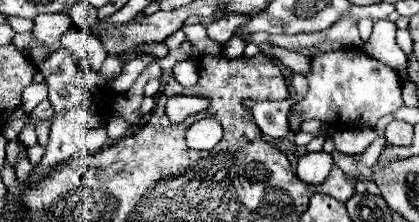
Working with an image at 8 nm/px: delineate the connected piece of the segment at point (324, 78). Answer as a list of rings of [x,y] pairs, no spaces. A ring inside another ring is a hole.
[[[341,48],[335,52],[319,54],[311,62],[307,82],[309,92],[305,100],[295,106],[295,110],[303,112],[305,118],[319,118],[321,122],[333,120],[341,124],[375,126],[381,116],[393,114],[403,106],[401,82],[397,72],[367,56],[361,48]]]

